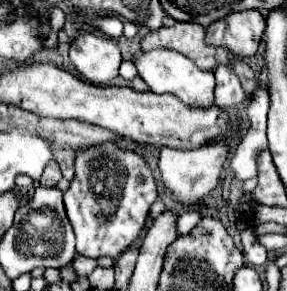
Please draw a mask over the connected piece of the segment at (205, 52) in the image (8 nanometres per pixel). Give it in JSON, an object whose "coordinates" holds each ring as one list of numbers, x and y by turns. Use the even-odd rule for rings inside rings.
{"coordinates":[[174,23,170,27,160,27,154,33,148,33,142,39,142,49,150,51,150,47,168,47,174,51,182,51,186,57,194,59,196,65,204,71,214,71,216,47,206,43,206,29,198,23]]}

